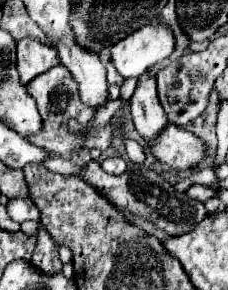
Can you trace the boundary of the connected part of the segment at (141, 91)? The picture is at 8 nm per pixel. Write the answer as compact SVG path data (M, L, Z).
M148 76L146 80L138 82L136 92L132 96L132 120L136 132L144 140L154 140L154 136L158 136L158 132L168 126L166 112L158 100L156 78Z

